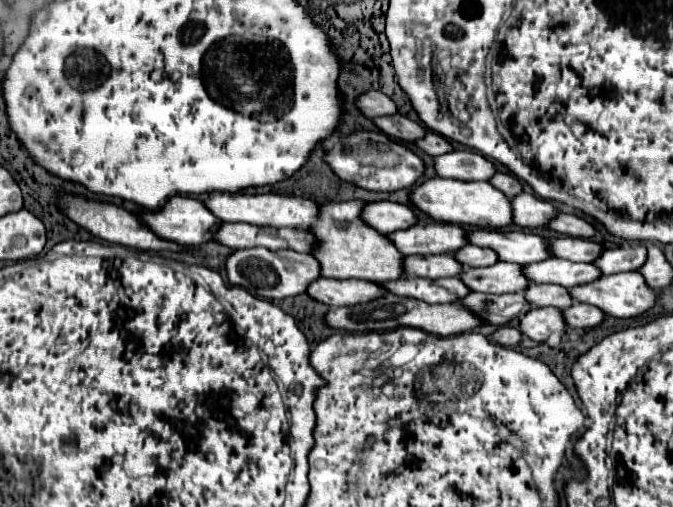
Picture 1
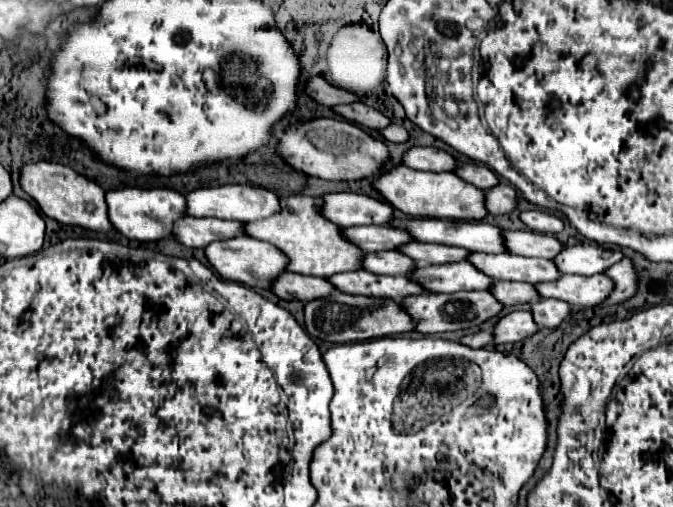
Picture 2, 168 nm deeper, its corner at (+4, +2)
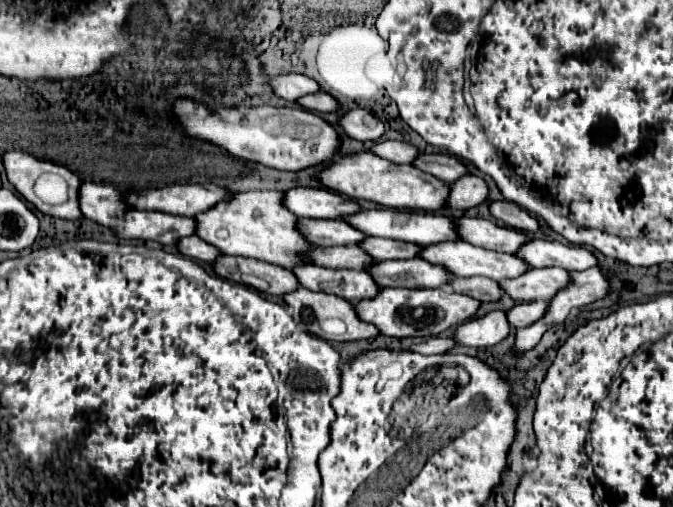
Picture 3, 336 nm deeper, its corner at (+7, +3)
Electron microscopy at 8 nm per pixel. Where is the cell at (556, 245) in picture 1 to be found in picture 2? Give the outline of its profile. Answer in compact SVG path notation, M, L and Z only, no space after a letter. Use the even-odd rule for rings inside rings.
M505 230L505 244L509 244L511 254L535 256L535 258L555 258L565 246L549 234L537 234L531 230L509 232Z

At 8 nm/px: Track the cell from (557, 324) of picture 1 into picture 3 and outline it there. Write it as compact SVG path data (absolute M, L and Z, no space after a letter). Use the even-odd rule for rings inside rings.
M490 311L456 327L452 339L460 347L492 347L510 333L510 325L502 311Z

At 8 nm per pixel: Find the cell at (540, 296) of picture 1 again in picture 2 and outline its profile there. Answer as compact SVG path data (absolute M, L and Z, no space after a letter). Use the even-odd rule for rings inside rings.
M495 282L491 292L505 306L519 306L541 300L541 296L537 296L537 288L527 282Z

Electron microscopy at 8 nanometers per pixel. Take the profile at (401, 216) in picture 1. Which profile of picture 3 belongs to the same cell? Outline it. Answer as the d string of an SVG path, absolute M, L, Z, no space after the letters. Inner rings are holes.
M294 187L286 193L286 207L294 211L298 217L312 219L340 219L342 215L352 215L360 211L358 203L338 195L328 189L312 189L312 187ZM330 211L330 213L324 213Z

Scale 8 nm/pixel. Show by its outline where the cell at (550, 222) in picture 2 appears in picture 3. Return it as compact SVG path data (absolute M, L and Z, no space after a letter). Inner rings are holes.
M494 201L490 203L490 213L500 219L502 223L506 223L508 227L516 229L516 231L524 231L524 233L536 233L538 231L538 221L528 213L524 211L522 207L518 207L516 203L512 201Z

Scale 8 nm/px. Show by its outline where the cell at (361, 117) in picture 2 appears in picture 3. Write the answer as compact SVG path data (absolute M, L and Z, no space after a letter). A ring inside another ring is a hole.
M316 91L310 95L304 95L302 99L296 99L296 103L300 107L304 107L306 111L320 111L320 113L330 113L330 111L338 111L338 103L332 95L324 93L324 91Z

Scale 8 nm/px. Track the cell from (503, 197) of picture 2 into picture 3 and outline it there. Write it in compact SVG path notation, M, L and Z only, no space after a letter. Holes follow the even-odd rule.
M462 175L460 179L452 181L448 187L450 195L446 199L446 205L450 209L472 209L488 197L486 183L476 175Z

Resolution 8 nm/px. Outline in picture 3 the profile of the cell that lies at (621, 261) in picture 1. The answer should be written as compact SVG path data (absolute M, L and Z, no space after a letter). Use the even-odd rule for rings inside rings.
M530 239L526 247L520 247L516 257L522 257L530 267L562 267L566 271L584 271L596 265L596 257L584 247L562 245L546 239Z

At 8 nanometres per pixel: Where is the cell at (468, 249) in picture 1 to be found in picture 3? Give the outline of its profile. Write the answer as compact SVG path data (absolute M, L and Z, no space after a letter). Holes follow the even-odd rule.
M366 237L362 243L356 243L356 245L362 251L366 251L372 259L376 259L376 261L384 261L384 259L412 259L420 251L420 245L416 245L416 243L382 239L382 237ZM384 255L406 255L406 257L384 257Z

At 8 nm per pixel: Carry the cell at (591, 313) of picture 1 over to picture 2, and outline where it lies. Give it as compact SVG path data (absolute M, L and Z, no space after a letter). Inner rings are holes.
M545 298L545 300L537 302L537 304L533 304L531 312L533 312L533 318L535 318L535 322L537 322L539 326L555 330L555 328L561 326L561 322L563 322L565 318L569 318L569 314L571 314L571 304L565 304L563 300Z

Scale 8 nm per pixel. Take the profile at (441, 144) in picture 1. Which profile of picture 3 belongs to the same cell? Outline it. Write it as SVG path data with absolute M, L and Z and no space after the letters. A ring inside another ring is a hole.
M352 109L338 119L344 133L356 141L376 141L384 133L384 123L366 109Z

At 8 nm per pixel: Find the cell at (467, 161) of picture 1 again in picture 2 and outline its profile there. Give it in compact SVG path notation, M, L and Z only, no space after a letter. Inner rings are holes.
M415 146L409 152L405 152L403 162L413 170L425 170L425 172L453 172L455 168L459 168L459 160L453 158L449 152L421 146Z

